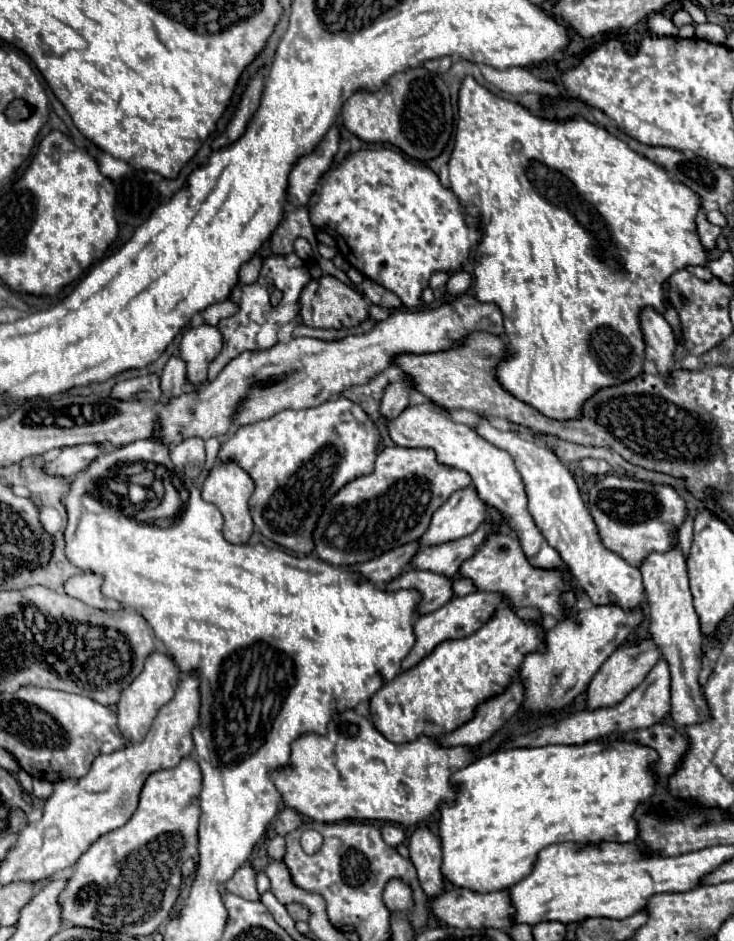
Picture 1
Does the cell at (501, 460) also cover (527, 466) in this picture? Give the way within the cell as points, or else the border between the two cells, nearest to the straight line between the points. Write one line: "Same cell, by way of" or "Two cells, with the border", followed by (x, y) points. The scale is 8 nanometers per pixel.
Two cells, with the border (475, 431), (483, 439), (487, 439), (489, 443), (499, 447), (499, 449), (504, 449), (511, 455), (517, 471), (519, 471), (523, 478), (528, 506)

